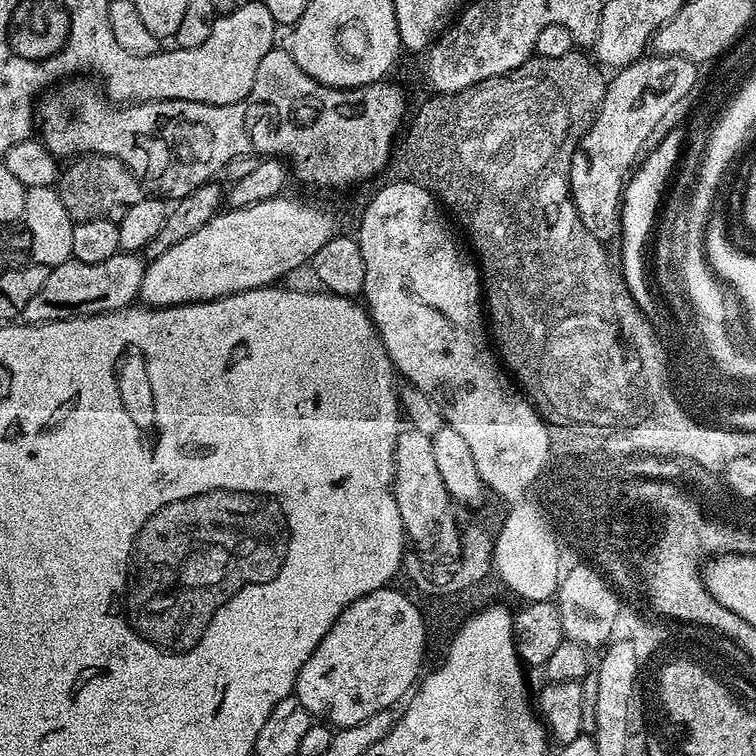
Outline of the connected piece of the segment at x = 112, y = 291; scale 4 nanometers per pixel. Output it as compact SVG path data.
M121 251L106 258L106 262L87 264L74 259L62 262L49 271L42 290L38 290L38 294L26 302L22 313L23 323L45 324L55 320L73 320L79 316L93 316L127 308L139 297L145 267L145 261L139 255Z

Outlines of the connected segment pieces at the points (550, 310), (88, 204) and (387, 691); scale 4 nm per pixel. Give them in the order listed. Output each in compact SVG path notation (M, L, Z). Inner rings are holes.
M573 50L570 54L561 54L559 58L542 58L541 56L532 55L529 60L522 62L522 66L518 66L514 70L510 70L501 76L494 78L486 78L482 82L478 82L474 86L470 86L461 92L445 92L443 94L432 94L432 97L421 106L416 112L416 117L407 125L408 137L404 140L404 156L408 159L408 168L411 179L417 184L427 188L437 201L449 213L450 211L456 215L456 220L462 227L468 231L468 240L472 243L471 251L474 253L475 259L478 261L480 269L480 279L482 281L482 295L486 301L486 320L490 325L490 336L494 341L494 347L507 371L510 373L513 381L526 393L529 400L532 401L537 412L543 416L552 416L552 420L580 420L580 424L608 424L608 420L617 420L616 416L628 416L628 412L632 412L632 408L636 408L636 372L640 372L640 368L664 368L664 356L660 356L660 339L661 333L656 328L652 329L652 324L647 320L648 316L643 308L639 308L635 304L634 298L628 293L627 286L620 288L620 340L616 340L616 275L612 269L612 264L608 261L608 252L605 245L598 238L594 238L594 234L590 234L590 230L586 230L586 226L582 226L582 218L576 213L576 204L572 200L572 183L570 182L570 170L572 169L572 159L580 146L581 138L588 133L590 126L595 122L596 115L600 112L600 107L604 101L604 95L608 89L608 80L603 76L601 65L597 63L591 55L583 56L583 51Z
M88 154L71 164L70 168L65 167L61 171L56 189L73 223L107 216L113 206L130 206L146 198L144 185L118 158Z
M392 586L379 588L346 606L334 626L330 626L326 638L318 642L314 654L310 654L302 666L294 695L317 721L336 730L358 726L366 722L370 714L389 711L393 707L391 704L398 703L400 699L403 701L421 679L426 639L424 613L407 599L403 591L395 592L394 589Z

